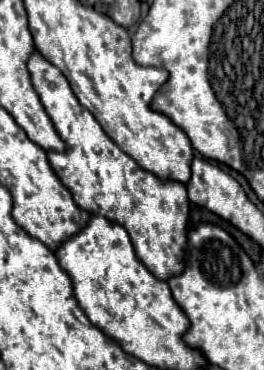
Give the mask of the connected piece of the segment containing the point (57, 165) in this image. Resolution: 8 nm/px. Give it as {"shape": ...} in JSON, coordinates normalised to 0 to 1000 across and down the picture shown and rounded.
{"shape":[[[148,138],[110,154],[102,186],[178,311],[193,316],[223,370],[246,381],[239,408],[178,408],[178,430],[208,473],[277,522],[277,538],[307,565],[345,581],[390,581],[473,614],[511,684],[549,722],[595,743],[595,754],[640,754],[640,743],[670,732],[686,678],[701,673],[716,592],[701,500],[678,489],[602,484],[587,468],[534,457],[481,414],[466,414],[405,370],[367,322],[292,273],[246,203]]]}

